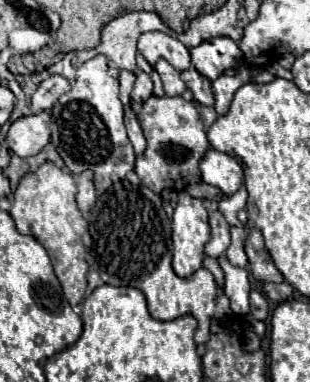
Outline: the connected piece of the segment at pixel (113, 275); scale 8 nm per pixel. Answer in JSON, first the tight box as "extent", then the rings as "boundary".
{"extent":[89,182,229,344],"boundary":[[[115,182],[111,186],[111,190],[105,190],[99,198],[97,204],[91,210],[89,216],[89,232],[93,238],[93,252],[95,252],[95,264],[99,270],[99,276],[105,284],[111,286],[133,286],[139,288],[145,298],[147,298],[147,306],[153,318],[157,320],[173,320],[179,318],[183,314],[191,314],[197,318],[199,326],[195,332],[195,342],[197,344],[205,344],[209,340],[209,324],[211,318],[223,318],[227,316],[229,310],[229,300],[225,298],[225,294],[217,288],[213,274],[205,268],[199,268],[193,276],[189,278],[179,278],[173,270],[171,270],[171,254],[169,254],[169,240],[171,240],[171,220],[165,214],[163,208],[163,198],[155,192],[151,192],[147,186],[143,184],[131,184],[131,182]]]}

